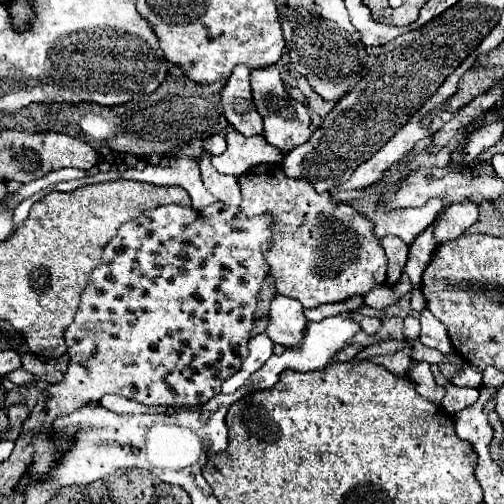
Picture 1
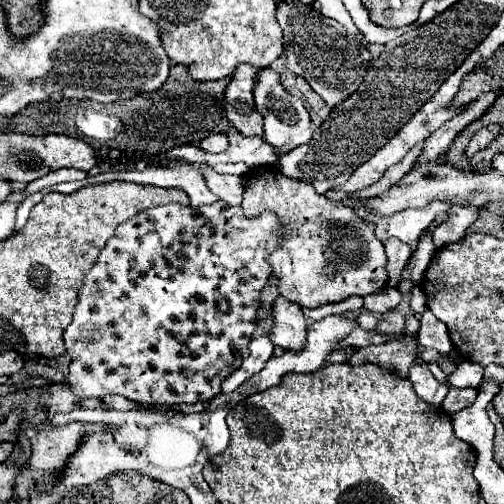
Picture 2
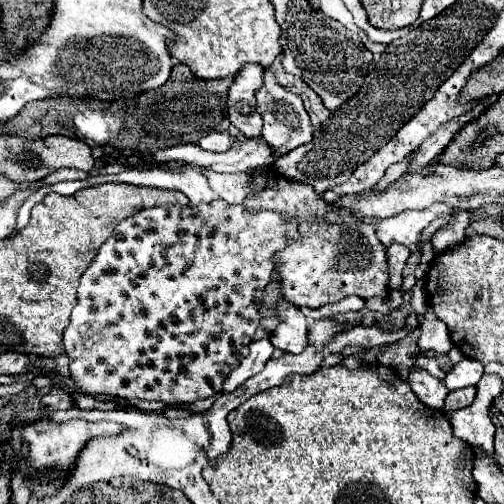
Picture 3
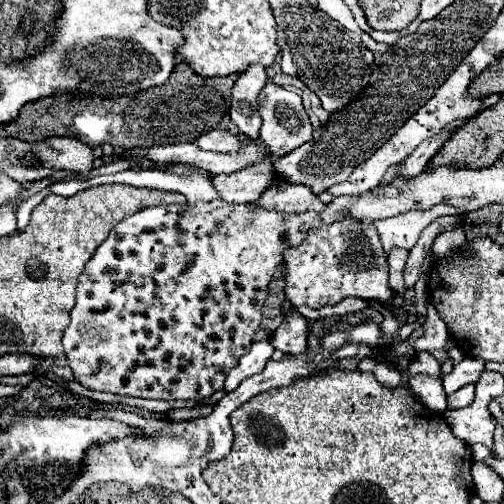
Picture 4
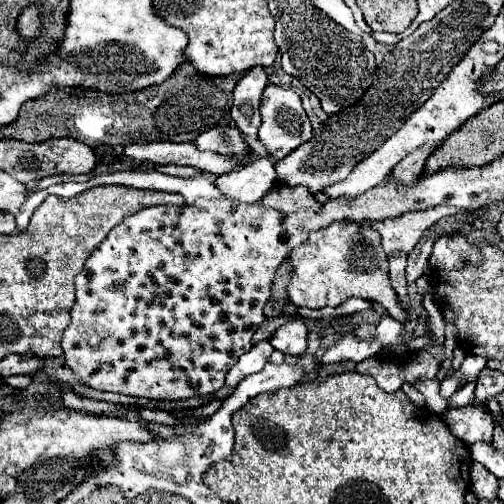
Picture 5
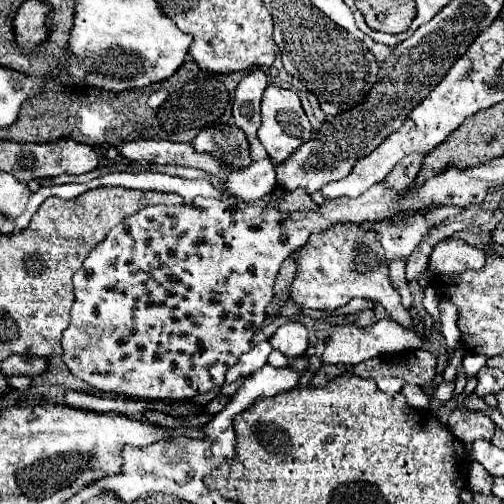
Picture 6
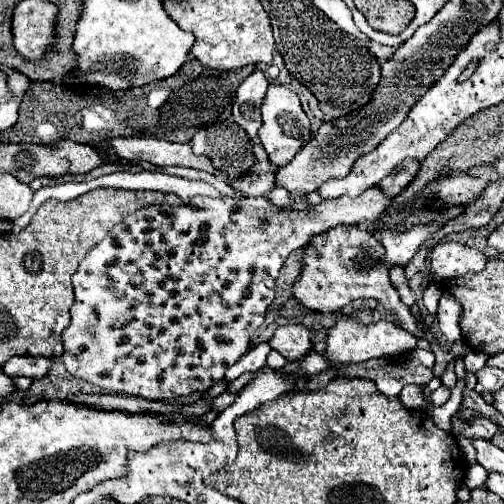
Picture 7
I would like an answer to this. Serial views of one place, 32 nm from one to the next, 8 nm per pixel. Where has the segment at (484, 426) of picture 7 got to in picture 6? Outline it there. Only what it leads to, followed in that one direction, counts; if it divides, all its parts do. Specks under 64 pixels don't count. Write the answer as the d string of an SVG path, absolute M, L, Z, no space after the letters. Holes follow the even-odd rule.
M466 408L454 410L448 424L450 424L450 432L458 440L466 440L466 442L474 442L478 439L492 440L496 428L496 424L482 412L466 410Z

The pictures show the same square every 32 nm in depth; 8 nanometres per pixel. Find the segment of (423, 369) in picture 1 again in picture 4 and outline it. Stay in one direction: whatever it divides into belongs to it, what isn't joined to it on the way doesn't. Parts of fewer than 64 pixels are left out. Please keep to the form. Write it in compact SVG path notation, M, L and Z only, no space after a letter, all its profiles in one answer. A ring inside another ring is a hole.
M416 376L408 384L422 398L424 406L440 414L446 410L446 396L442 392L442 380L430 378L430 376Z

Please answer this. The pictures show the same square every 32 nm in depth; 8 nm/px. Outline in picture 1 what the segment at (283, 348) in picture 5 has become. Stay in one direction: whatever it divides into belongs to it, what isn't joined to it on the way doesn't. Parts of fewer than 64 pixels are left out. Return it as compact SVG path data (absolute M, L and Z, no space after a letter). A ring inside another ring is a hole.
M278 294L270 306L270 324L266 330L270 340L286 348L300 346L304 340L304 330L306 316L302 304Z

